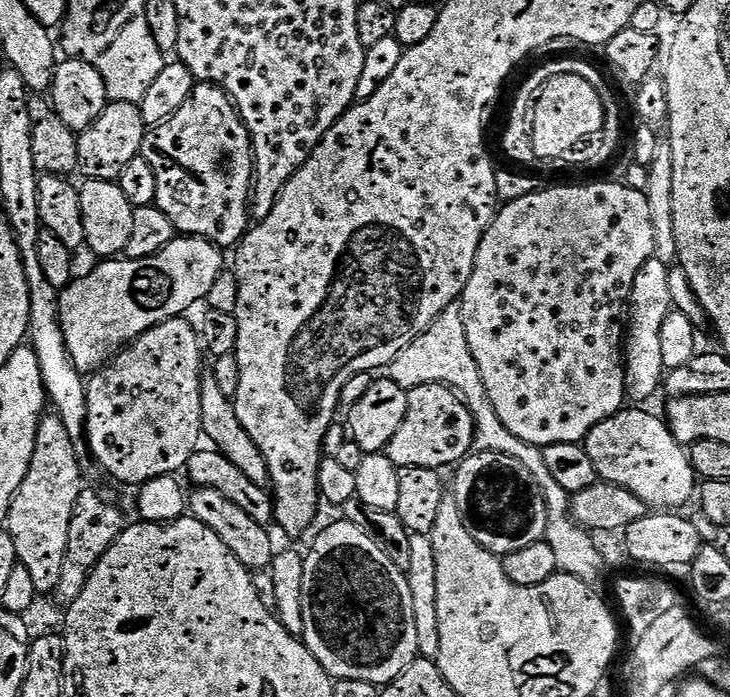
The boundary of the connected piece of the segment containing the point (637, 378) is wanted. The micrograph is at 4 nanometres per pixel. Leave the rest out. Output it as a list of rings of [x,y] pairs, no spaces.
[[[654,257],[647,260],[634,278],[629,300],[629,315],[625,331],[625,397],[634,404],[646,404],[661,387],[666,369],[662,362],[662,323],[672,311],[670,298],[669,265]]]

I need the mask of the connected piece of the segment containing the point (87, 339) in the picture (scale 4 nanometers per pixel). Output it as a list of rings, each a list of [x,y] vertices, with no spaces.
[[[184,234],[171,240],[158,254],[141,260],[108,258],[97,263],[95,270],[86,278],[69,283],[59,293],[58,301],[60,326],[73,367],[81,374],[95,373],[143,332],[149,332],[153,326],[163,324],[165,320],[183,317],[187,308],[194,307],[203,296],[211,294],[212,287],[224,268],[223,255],[225,253],[211,240]]]

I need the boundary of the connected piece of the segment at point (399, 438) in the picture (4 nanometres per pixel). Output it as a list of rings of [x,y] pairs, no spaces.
[[[447,384],[420,385],[407,394],[406,418],[386,449],[390,462],[399,470],[459,465],[474,448],[473,421],[466,418],[465,401]]]

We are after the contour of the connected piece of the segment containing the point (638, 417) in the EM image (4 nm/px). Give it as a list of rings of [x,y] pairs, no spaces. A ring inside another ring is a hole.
[[[628,406],[623,410],[603,420],[598,426],[590,430],[588,439],[583,441],[582,447],[590,454],[590,462],[594,462],[597,477],[605,484],[617,484],[630,490],[635,496],[656,510],[680,510],[684,503],[692,496],[696,488],[696,472],[688,461],[685,445],[672,437],[667,423],[656,416],[651,416],[640,406]]]

